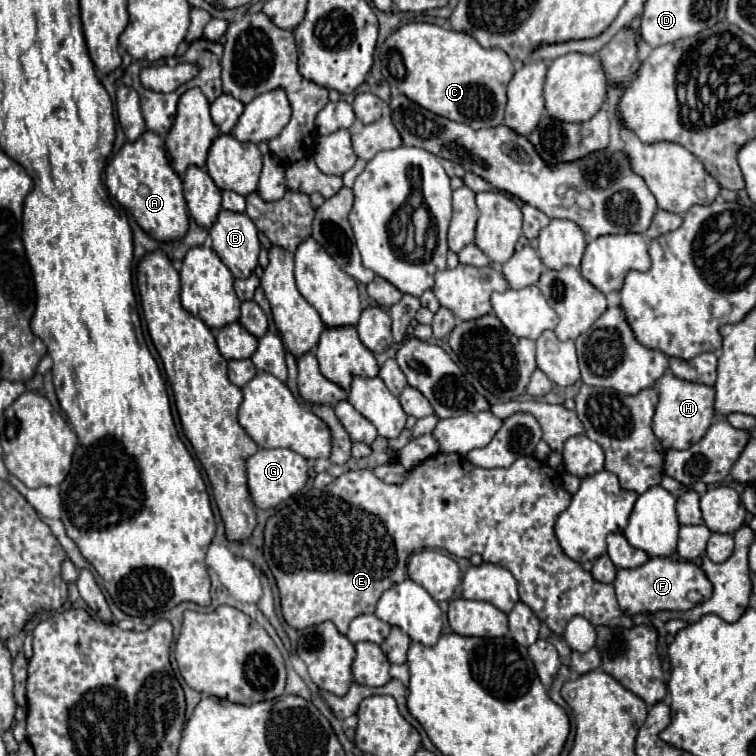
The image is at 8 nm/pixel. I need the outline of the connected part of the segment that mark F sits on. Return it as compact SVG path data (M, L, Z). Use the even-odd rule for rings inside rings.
M668 557L648 559L644 565L636 569L620 569L614 581L614 589L620 609L630 617L658 611L688 611L692 609L692 603L686 599L688 591L698 591L702 596L702 602L712 595L712 585L698 565L690 561L674 561Z

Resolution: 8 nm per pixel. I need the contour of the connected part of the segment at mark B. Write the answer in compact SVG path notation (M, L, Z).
M220 211L218 221L210 227L212 249L236 279L246 279L258 267L260 241L256 225L246 213Z

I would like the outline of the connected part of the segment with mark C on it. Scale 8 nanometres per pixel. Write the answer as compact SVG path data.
M406 23L384 41L384 45L380 47L380 61L382 75L386 77L390 87L398 89L402 95L410 97L410 101L422 105L424 109L442 117L450 117L458 123L466 123L472 129L502 125L506 107L506 85L514 75L512 61L504 51L484 49L470 35L446 31L432 23Z

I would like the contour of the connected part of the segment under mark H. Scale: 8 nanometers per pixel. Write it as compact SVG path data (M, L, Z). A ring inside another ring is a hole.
M670 371L662 375L658 381L658 405L656 405L656 415L652 419L652 431L662 443L662 447L668 449L690 449L690 445L698 443L708 427L712 425L714 419L714 387L700 385L700 383L690 383L680 377L674 377Z

